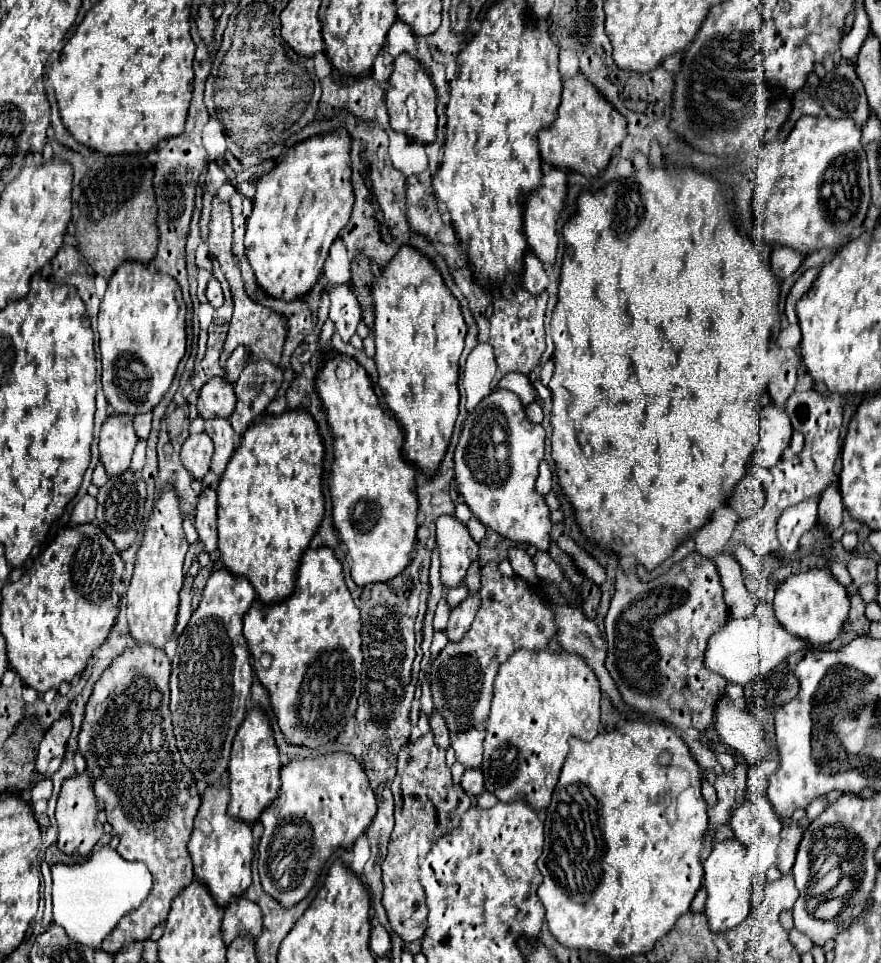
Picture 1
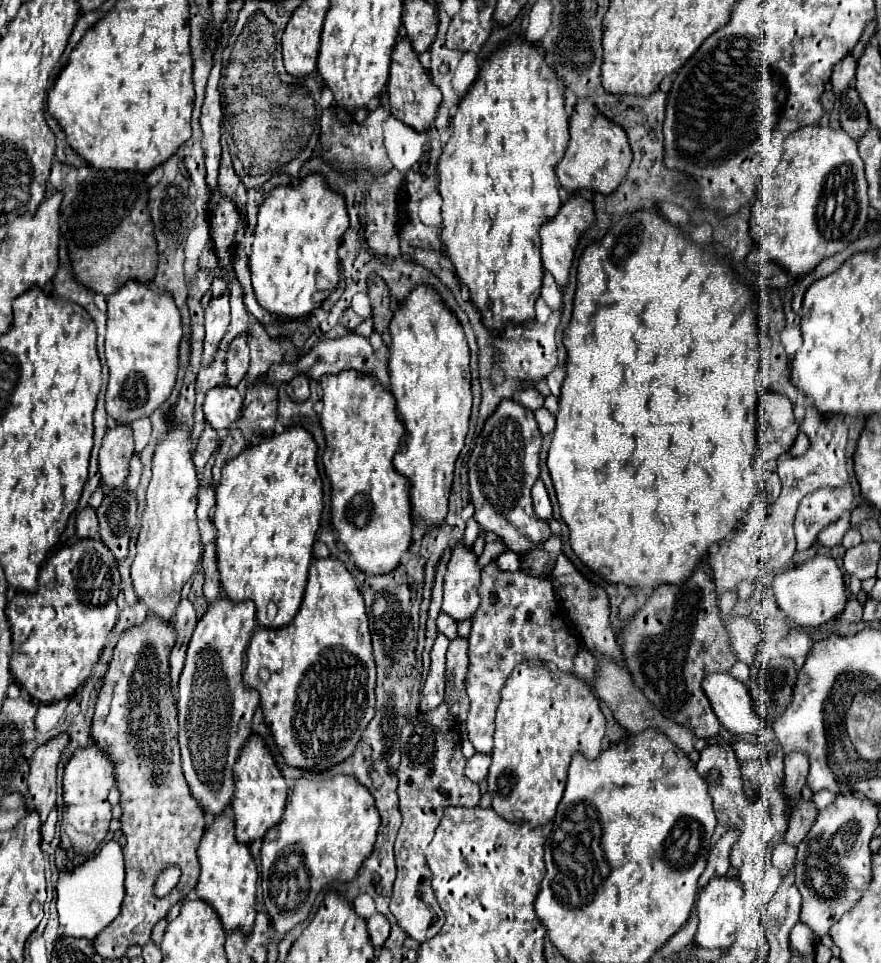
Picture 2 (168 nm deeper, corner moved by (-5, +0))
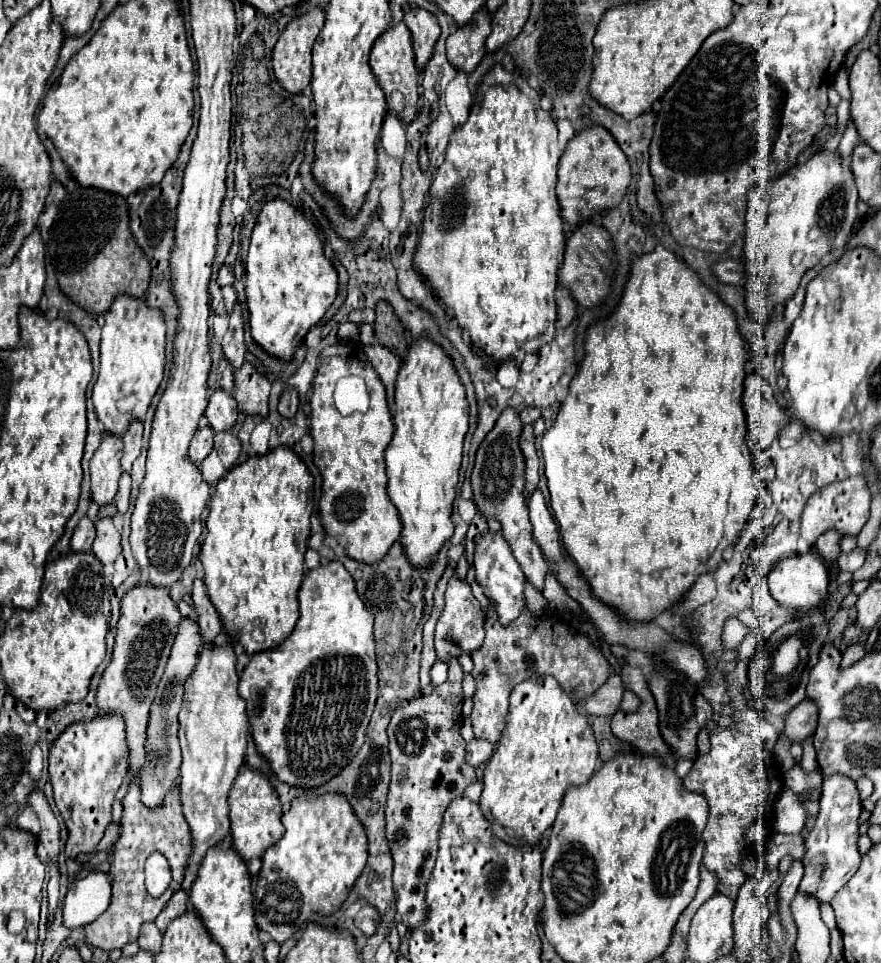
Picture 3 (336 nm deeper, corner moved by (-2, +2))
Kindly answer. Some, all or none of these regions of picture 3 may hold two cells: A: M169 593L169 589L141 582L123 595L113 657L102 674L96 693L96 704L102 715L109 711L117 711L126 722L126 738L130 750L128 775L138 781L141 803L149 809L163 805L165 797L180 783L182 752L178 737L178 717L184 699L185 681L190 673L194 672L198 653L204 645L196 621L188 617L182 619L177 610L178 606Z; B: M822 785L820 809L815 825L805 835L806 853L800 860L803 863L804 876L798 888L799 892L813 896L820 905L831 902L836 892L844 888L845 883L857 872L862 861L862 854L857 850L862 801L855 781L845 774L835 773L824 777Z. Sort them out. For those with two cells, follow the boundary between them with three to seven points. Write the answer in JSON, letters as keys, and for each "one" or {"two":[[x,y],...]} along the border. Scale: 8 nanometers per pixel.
{"A":{"two":[[182,619],[149,706],[143,742],[144,761],[135,776]]},"B":"one"}

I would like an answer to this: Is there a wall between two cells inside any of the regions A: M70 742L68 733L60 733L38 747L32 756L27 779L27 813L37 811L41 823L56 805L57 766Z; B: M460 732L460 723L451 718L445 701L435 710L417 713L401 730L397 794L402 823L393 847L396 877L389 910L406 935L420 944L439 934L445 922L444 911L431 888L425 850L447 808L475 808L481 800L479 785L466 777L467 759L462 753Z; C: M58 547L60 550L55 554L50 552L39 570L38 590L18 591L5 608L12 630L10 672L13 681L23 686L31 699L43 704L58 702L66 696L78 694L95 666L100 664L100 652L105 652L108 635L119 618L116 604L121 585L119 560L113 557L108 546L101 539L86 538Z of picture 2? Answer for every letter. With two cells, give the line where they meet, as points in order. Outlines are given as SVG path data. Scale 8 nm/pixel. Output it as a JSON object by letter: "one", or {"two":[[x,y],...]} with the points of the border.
{"A":"one","B":"one","C":"one"}

